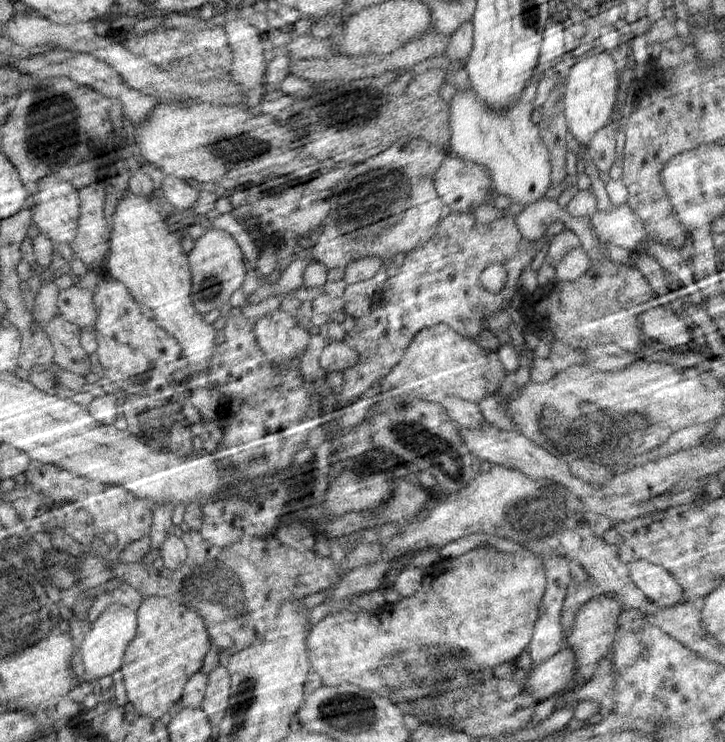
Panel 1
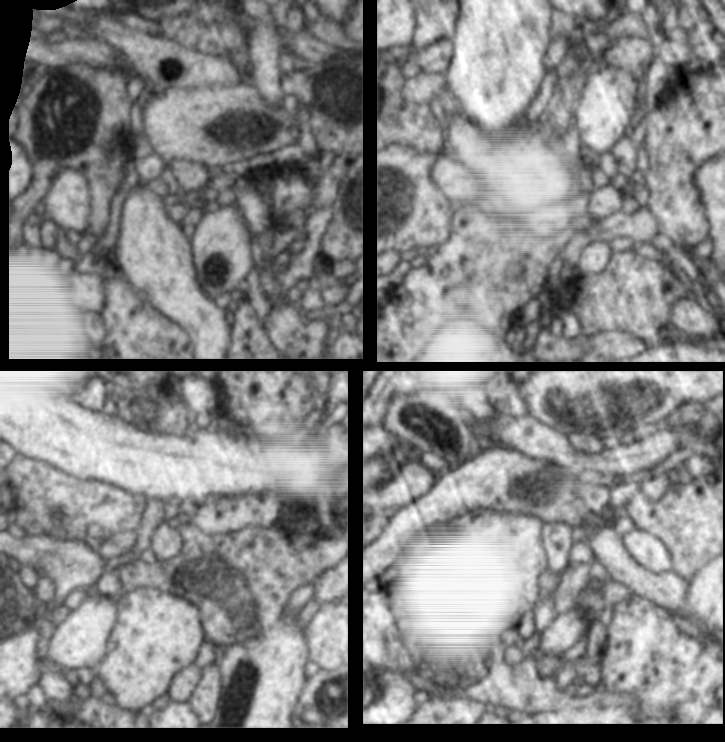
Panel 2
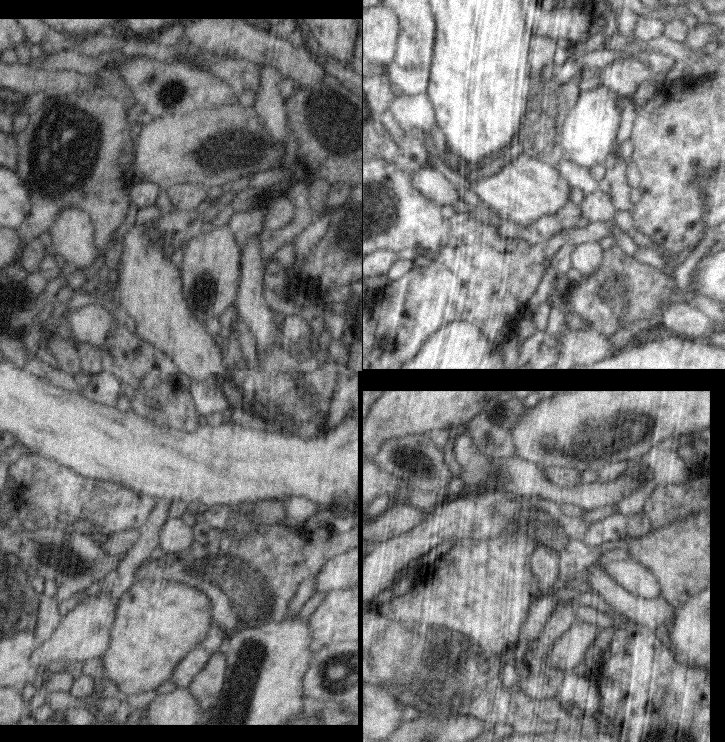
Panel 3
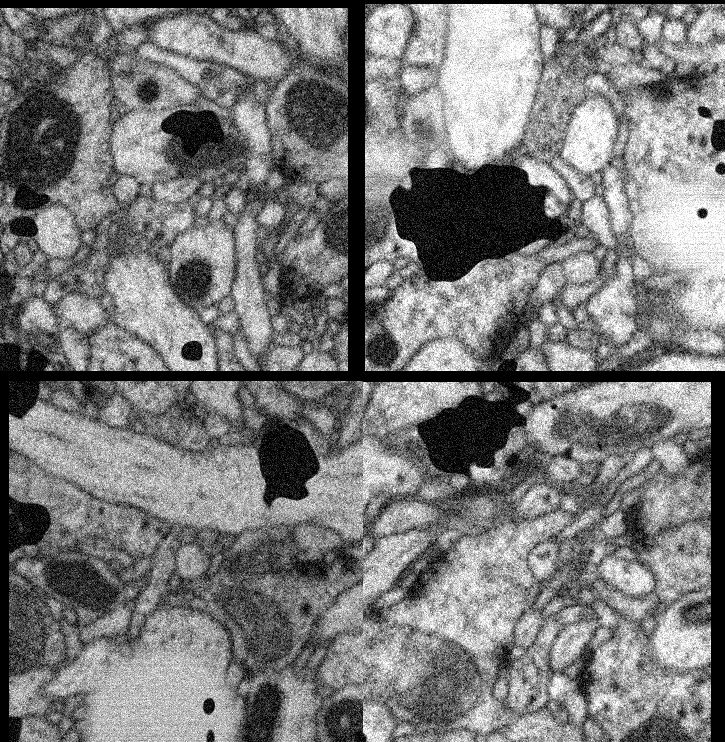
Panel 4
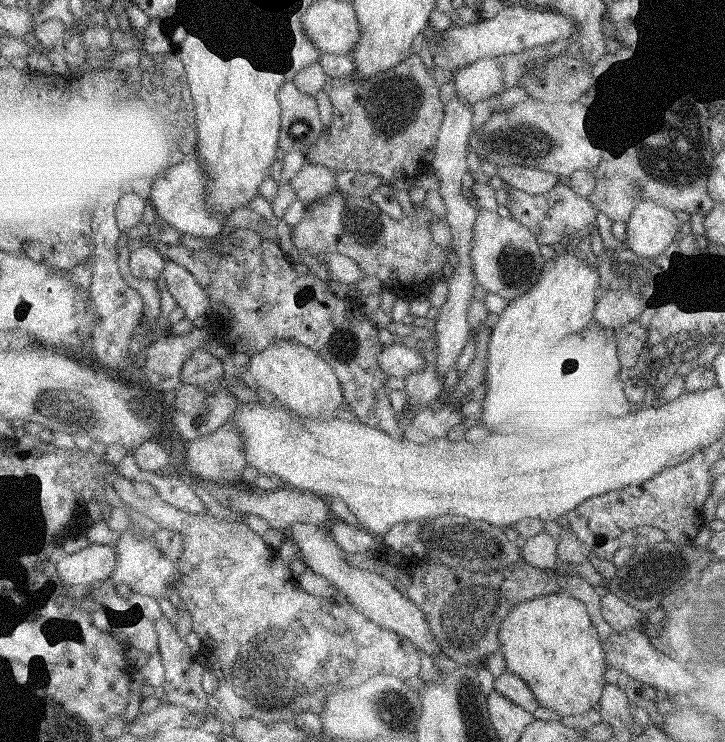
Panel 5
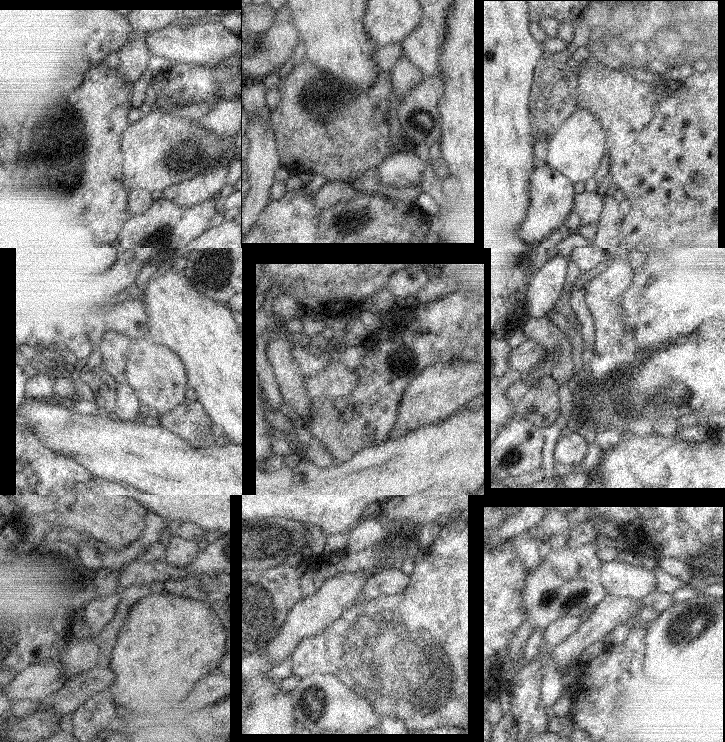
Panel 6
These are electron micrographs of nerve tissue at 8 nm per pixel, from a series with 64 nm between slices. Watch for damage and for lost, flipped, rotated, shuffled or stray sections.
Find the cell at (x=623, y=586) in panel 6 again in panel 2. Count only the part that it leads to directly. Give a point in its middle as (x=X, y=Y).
(x=652, y=553)

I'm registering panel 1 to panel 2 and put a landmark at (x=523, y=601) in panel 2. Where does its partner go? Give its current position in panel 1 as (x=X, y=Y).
(x=521, y=634)

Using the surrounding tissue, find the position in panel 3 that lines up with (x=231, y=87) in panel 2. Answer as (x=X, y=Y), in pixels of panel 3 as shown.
(x=233, y=107)

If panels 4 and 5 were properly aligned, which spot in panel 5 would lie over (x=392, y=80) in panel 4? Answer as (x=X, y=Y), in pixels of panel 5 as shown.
(x=334, y=76)

